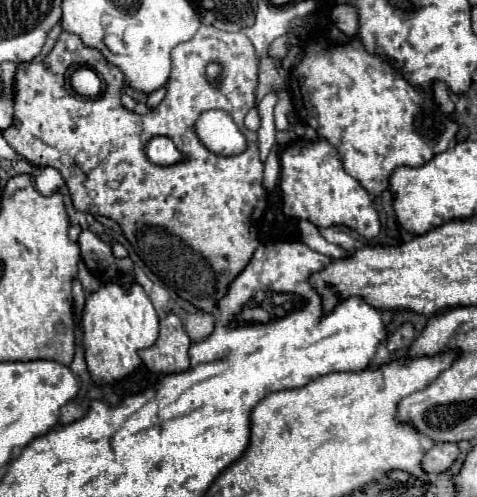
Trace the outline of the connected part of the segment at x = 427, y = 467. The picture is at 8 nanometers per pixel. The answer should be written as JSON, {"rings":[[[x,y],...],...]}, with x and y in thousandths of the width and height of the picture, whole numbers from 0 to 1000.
{"rings":[[[916,889],[887,922],[883,930],[883,942],[904,954],[904,950],[916,950],[916,954],[929,954],[933,946],[941,946],[941,938],[954,930],[962,913],[962,901],[958,893],[933,893],[933,889]]]}

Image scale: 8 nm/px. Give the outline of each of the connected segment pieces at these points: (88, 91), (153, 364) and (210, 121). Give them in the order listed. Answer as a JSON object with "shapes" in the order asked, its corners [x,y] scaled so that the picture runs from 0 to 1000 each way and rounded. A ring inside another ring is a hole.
{"shapes":[[[[166,141],[149,153],[149,169],[170,193],[203,193],[212,185],[212,161],[191,141]]],[[[350,632],[333,648],[333,680],[317,700],[291,704],[300,732],[325,753],[371,753],[396,740],[392,704],[400,684],[367,632]]],[[[438,221],[421,229],[409,245],[409,270],[421,278],[426,294],[463,314],[497,314],[518,302],[518,282],[468,221]]]]}

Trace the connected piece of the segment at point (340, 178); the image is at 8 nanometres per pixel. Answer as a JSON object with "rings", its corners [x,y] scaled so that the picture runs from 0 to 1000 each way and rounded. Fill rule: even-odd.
{"rings":[[[681,278],[627,282],[593,302],[585,378],[593,394],[593,427],[602,435],[644,443],[665,459],[727,455],[769,483],[799,467],[799,443],[778,394],[740,354],[719,342],[706,302]]]}

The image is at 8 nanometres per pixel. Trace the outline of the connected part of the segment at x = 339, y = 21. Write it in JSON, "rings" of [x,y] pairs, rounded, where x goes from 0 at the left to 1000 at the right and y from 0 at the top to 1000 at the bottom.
{"rings":[[[706,12],[690,36],[723,72],[748,68],[748,24],[740,12]]]}

